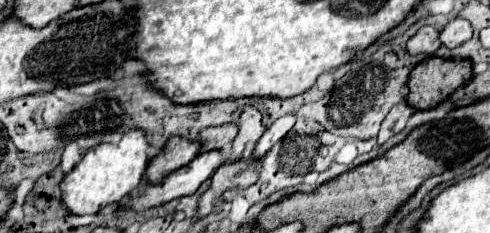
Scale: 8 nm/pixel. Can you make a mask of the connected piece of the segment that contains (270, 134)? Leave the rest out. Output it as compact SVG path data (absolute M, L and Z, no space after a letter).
M292 114L278 118L278 120L262 134L262 138L256 142L250 158L252 158L252 160L260 160L266 152L270 152L270 148L290 132L290 128L294 126L294 122L296 122L296 118L294 118Z

